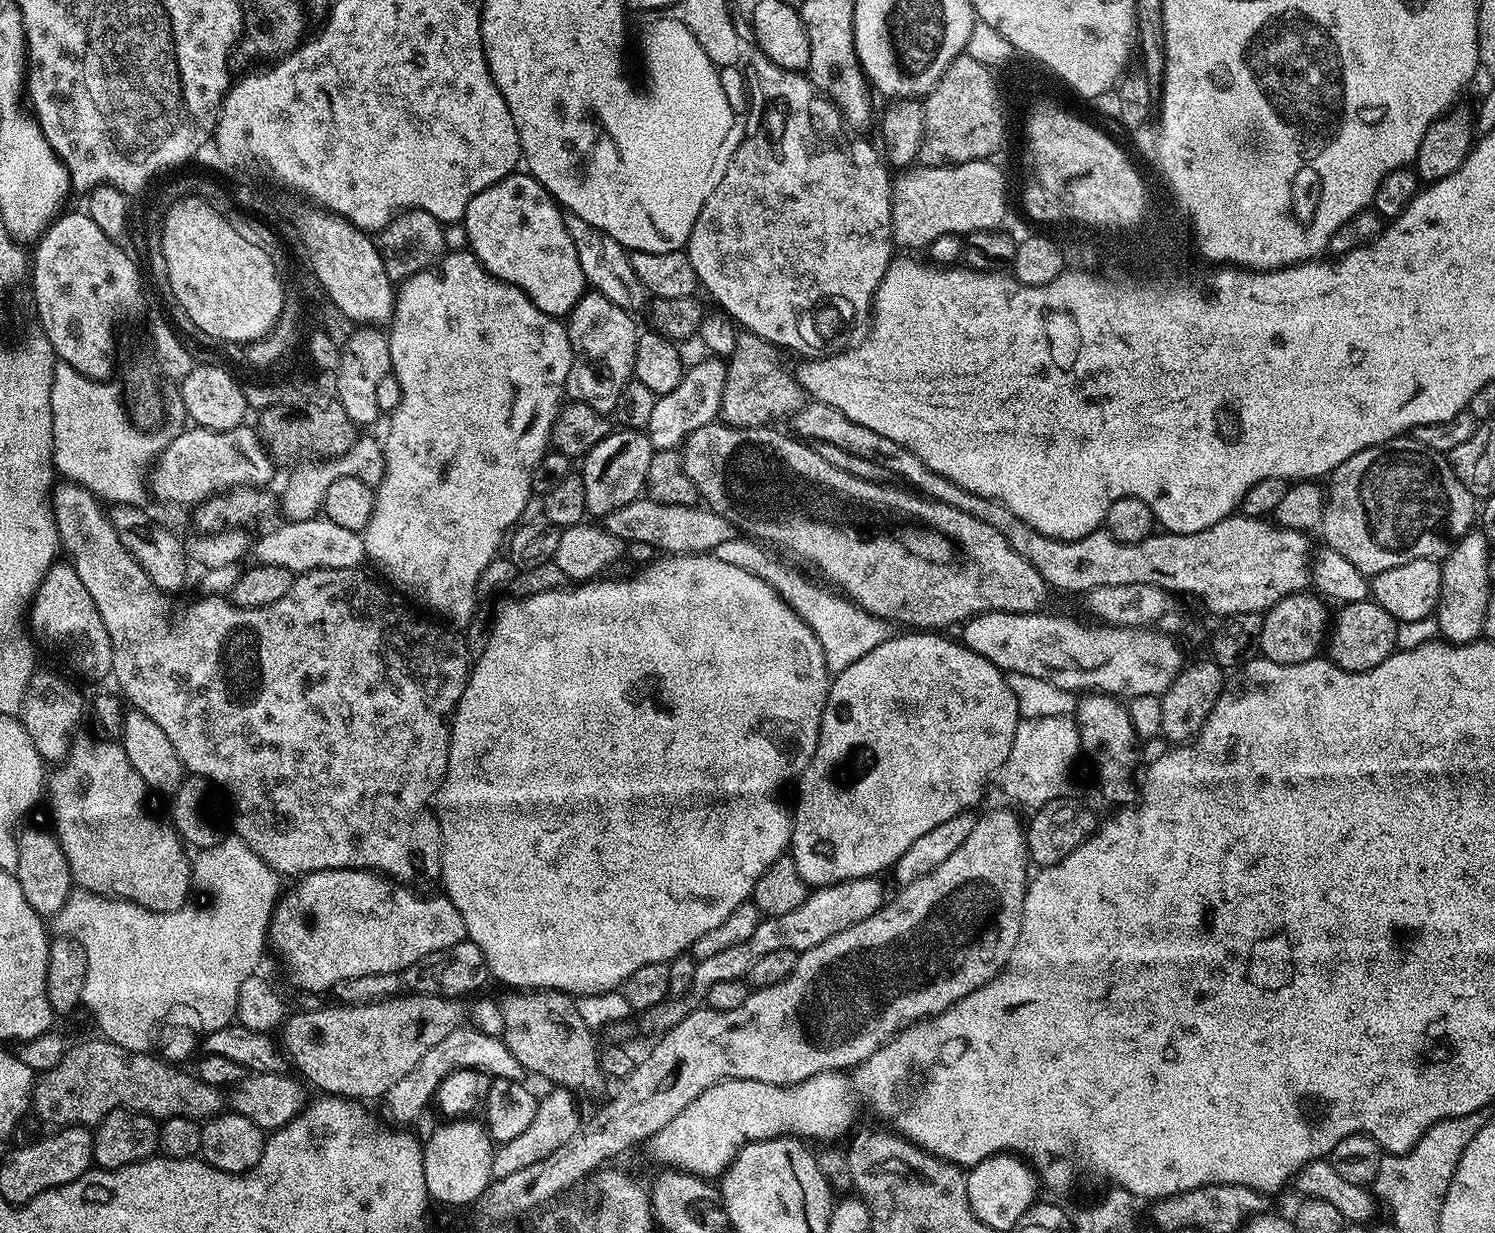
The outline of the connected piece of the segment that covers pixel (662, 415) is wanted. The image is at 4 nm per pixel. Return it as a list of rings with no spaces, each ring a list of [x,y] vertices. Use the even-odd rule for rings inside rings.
[[[720,358],[707,359],[701,364],[694,365],[693,368],[691,365],[685,371],[682,382],[678,382],[678,386],[670,390],[670,394],[657,399],[646,427],[653,449],[679,449],[688,436],[694,434],[694,430],[713,423],[720,416],[720,399],[724,393],[726,379],[725,361]]]

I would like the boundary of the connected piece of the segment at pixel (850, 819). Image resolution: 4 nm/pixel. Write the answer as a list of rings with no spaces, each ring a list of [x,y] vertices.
[[[912,630],[908,636],[893,635],[892,639],[874,646],[870,654],[862,654],[858,662],[850,662],[846,670],[835,673],[828,686],[828,697],[820,719],[820,733],[814,754],[804,771],[798,777],[800,789],[796,792],[796,812],[791,813],[792,843],[790,855],[798,874],[810,886],[837,884],[843,880],[857,880],[863,876],[879,877],[880,872],[891,869],[910,850],[917,838],[922,838],[938,822],[950,822],[950,818],[960,816],[975,809],[975,804],[983,798],[983,788],[993,779],[999,767],[1006,762],[1014,734],[1022,719],[1018,702],[1008,685],[1008,677],[994,667],[986,658],[974,654],[963,643],[947,640],[944,634],[929,634],[924,630]]]

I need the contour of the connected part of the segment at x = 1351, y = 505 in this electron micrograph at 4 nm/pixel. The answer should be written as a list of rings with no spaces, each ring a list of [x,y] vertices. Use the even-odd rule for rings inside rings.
[[[1397,438],[1373,448],[1363,448],[1354,454],[1354,458],[1346,458],[1342,466],[1330,473],[1332,486],[1327,487],[1327,503],[1318,527],[1320,532],[1324,531],[1323,543],[1342,554],[1342,558],[1346,558],[1369,578],[1406,562],[1439,561],[1451,552],[1467,532],[1473,531],[1478,516],[1477,497],[1462,486],[1447,455],[1404,442]]]

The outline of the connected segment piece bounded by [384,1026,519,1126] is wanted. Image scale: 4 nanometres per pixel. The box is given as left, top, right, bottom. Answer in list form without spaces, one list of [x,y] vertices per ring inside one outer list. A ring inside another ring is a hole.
[[[471,1026],[455,1028],[446,1038],[442,1038],[438,1045],[426,1052],[425,1057],[414,1066],[410,1073],[401,1081],[396,1082],[384,1097],[384,1103],[389,1116],[402,1126],[412,1124],[418,1114],[429,1107],[433,1101],[436,1089],[443,1078],[459,1068],[481,1071],[493,1079],[513,1080],[516,1069],[519,1067],[517,1060],[509,1054],[501,1037],[487,1036]]]

